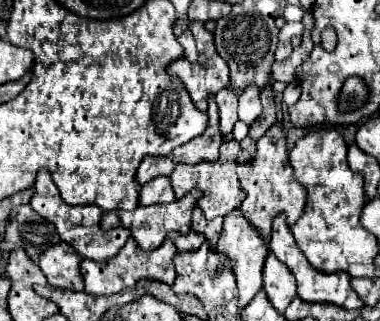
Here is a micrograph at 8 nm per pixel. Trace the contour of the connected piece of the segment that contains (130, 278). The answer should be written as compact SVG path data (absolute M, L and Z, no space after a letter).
M129 237L127 243L123 245L123 249L115 257L109 257L107 261L101 261L101 263L91 261L91 259L81 261L81 275L85 279L85 291L91 295L113 295L113 293L119 293L123 289L135 287L135 283L139 279L157 279L157 281L163 281L167 285L173 285L173 281L175 281L173 255L175 253L177 253L177 249L175 249L175 243L171 239L165 239L153 251L143 251L135 243L135 239Z

